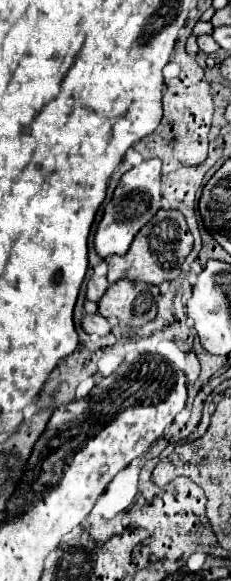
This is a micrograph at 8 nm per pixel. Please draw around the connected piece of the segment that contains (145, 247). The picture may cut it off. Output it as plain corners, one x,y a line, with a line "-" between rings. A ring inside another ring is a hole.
159,210
151,218
151,222
139,230
127,254
109,258
107,278
111,284
123,278
131,282
145,282
145,284
161,284
165,280
175,280
181,274
181,266
189,256
191,248
193,248
193,236
187,228
185,216
173,210

